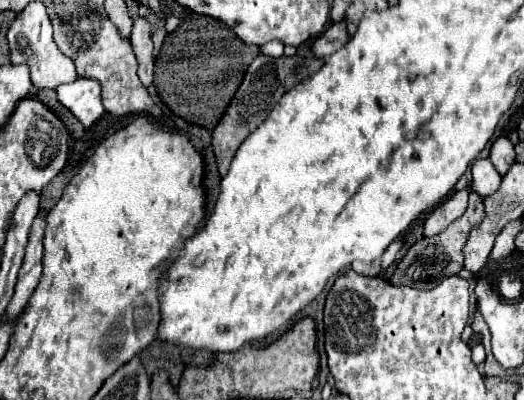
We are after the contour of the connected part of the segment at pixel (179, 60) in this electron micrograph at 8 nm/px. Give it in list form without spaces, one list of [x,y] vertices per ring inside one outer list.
[[[188,16],[166,36],[156,56],[154,86],[158,96],[176,116],[212,130],[234,98],[246,68],[260,54],[258,50],[258,46],[244,44],[232,28],[212,16]]]

